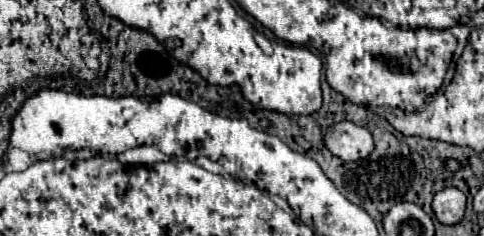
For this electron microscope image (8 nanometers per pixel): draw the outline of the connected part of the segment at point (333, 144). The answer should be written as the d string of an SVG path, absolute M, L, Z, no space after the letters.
M349 120L329 126L323 134L323 142L333 156L337 156L345 162L361 160L361 158L369 156L369 152L373 150L371 132Z

